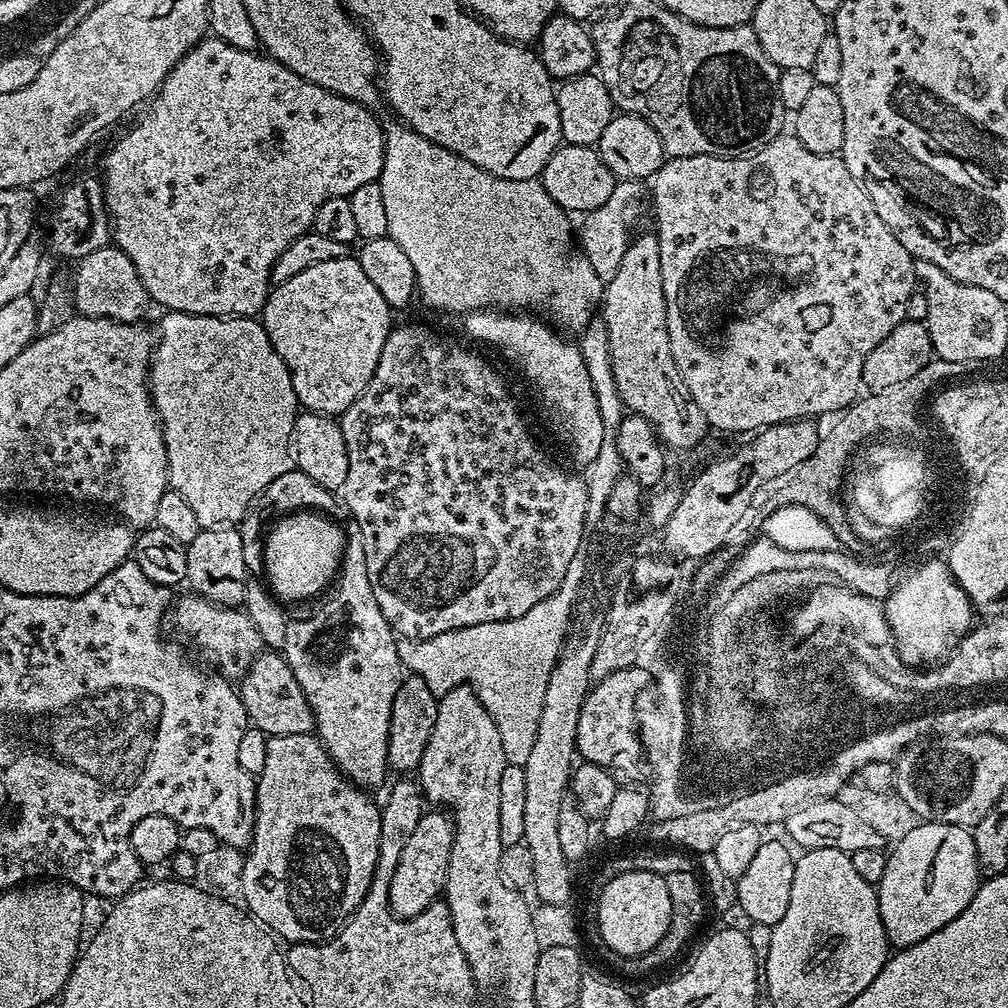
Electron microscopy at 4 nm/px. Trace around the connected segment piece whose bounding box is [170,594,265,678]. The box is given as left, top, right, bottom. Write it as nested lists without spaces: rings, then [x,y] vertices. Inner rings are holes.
[[[187,594],[180,601],[173,603],[170,608],[170,624],[173,624],[186,639],[192,644],[197,644],[200,648],[208,651],[208,656],[217,664],[219,671],[228,678],[240,678],[247,672],[248,667],[254,662],[254,658],[259,656],[265,647],[264,640],[261,638],[258,627],[248,616],[247,612],[239,607],[226,608],[222,604],[214,604],[211,600],[205,600],[202,596]]]

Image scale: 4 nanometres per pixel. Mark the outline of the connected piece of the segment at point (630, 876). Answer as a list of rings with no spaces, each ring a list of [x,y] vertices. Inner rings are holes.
[[[654,871],[618,874],[596,902],[597,925],[606,946],[624,956],[647,957],[656,950],[672,924],[672,899],[664,877]]]

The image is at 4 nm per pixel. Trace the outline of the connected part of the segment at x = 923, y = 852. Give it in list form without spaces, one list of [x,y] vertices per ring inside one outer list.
[[[921,822],[916,825],[914,830],[910,830],[910,834],[906,834],[906,838],[895,841],[893,848],[896,849],[894,849],[893,852],[889,851],[887,853],[888,861],[886,862],[886,874],[882,874],[882,882],[878,886],[878,906],[882,914],[882,926],[888,935],[888,943],[893,949],[899,950],[902,948],[909,948],[918,942],[922,942],[922,938],[930,938],[930,934],[942,930],[942,926],[946,926],[951,920],[958,918],[958,914],[962,914],[962,910],[966,910],[966,906],[970,906],[974,894],[980,889],[982,877],[980,875],[976,851],[974,850],[972,833],[967,828],[950,826],[949,824],[929,824],[927,822]]]

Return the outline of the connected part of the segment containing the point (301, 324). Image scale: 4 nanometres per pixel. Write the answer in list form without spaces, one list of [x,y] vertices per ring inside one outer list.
[[[351,255],[318,262],[318,266],[309,266],[302,274],[294,274],[294,278],[269,291],[262,313],[264,333],[288,368],[296,403],[301,409],[336,418],[356,401],[380,361],[382,346],[390,331],[388,315],[390,309],[386,298],[378,294],[374,282],[366,278],[366,270],[362,270],[359,259]]]

